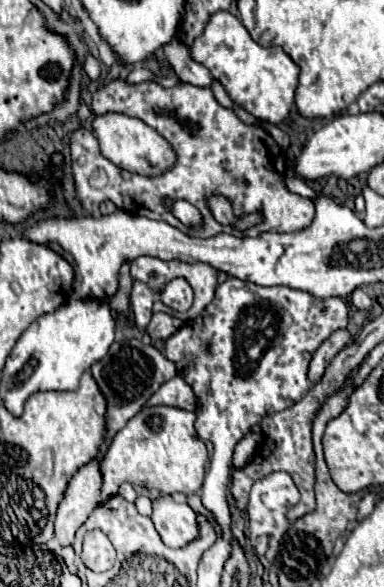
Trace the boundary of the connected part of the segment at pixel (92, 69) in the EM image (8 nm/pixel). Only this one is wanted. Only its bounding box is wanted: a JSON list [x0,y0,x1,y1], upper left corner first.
[84,55,100,80]

